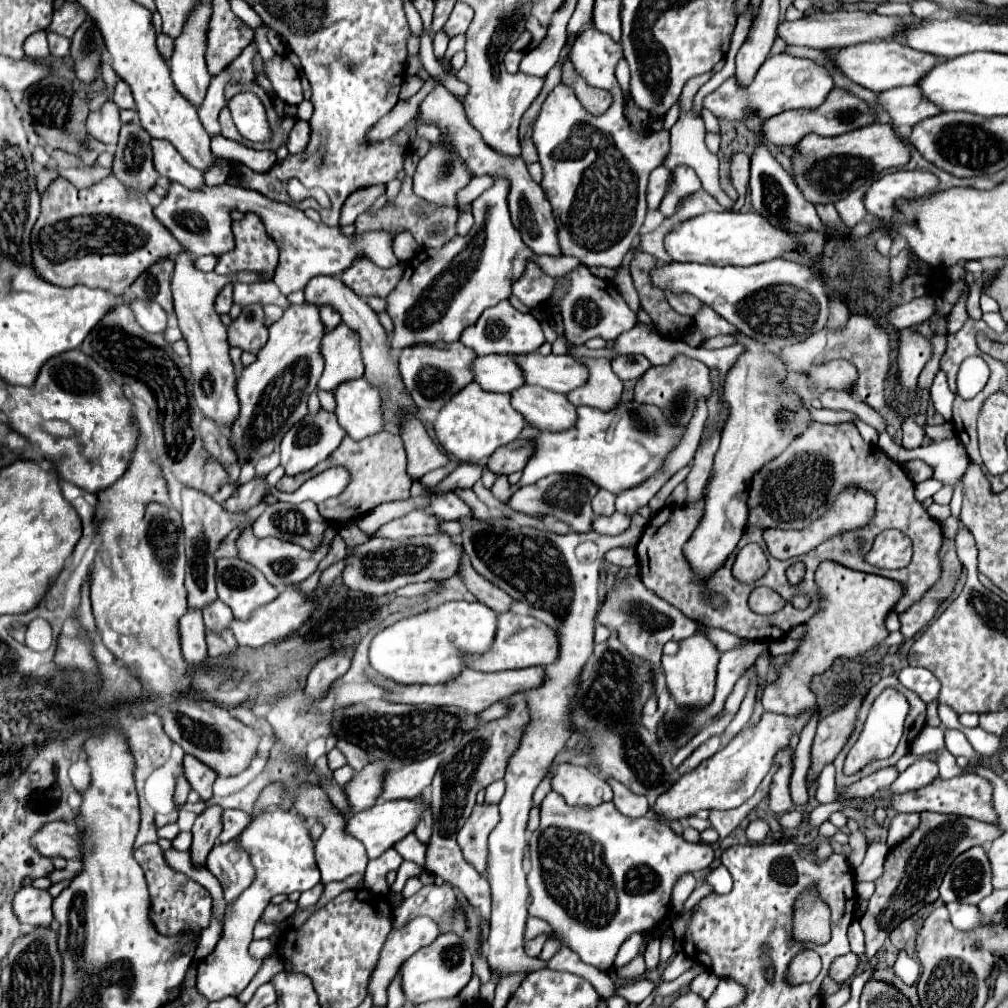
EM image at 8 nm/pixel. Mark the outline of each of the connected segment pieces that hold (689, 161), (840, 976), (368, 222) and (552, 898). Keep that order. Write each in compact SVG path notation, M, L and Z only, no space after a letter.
M707 72L707 74L695 76L693 80L689 80L689 84L685 84L685 88L683 88L683 92L681 92L681 98L679 98L681 116L679 116L679 120L675 122L675 126L671 128L671 150L669 150L669 154L665 156L663 166L669 168L669 170L675 170L675 168L679 168L679 166L689 166L689 168L693 168L693 170L697 172L697 176L701 178L703 188L705 188L721 206L725 206L727 210L731 210L735 202L733 202L733 200L721 190L721 186L719 186L719 160L717 160L717 156L711 154L711 152L707 150L707 146L705 146L705 126L703 126L703 120L701 120L701 116L693 116L693 114L689 112L689 110L691 110L691 100L693 100L695 92L697 92L711 76L713 76L713 74Z
M849 952L849 954L845 954L845 956L839 956L839 958L831 964L829 976L831 976L833 980L837 980L837 982L847 982L847 980L855 974L857 966L859 966L859 956L853 954L853 952Z
M411 178L403 180L403 188L399 192L399 196L395 198L393 204L377 210L375 216L369 216L367 212L361 214L355 222L355 234L363 234L363 232L389 232L393 236L401 234L403 230L411 230L413 238L417 244L429 244L431 248L439 248L441 244L445 244L445 240L451 240L457 232L455 232L455 220L457 220L457 208L451 206L439 206L439 204L431 204L427 200L421 200L413 190L411 190Z
M549 792L541 804L541 824L529 842L531 870L527 884L531 890L531 916L551 924L563 942L579 954L585 964L599 970L613 966L621 942L633 932L647 932L669 912L669 898L675 880L685 872L699 872L713 862L709 844L691 844L655 818L629 818L613 802L599 806L569 806L561 794Z

